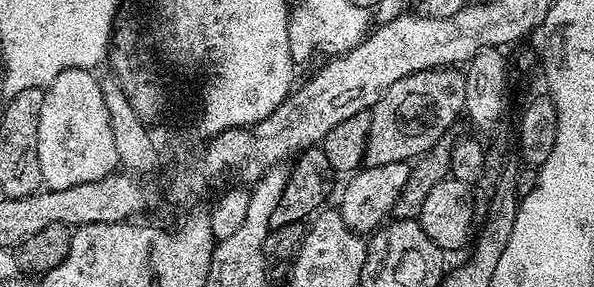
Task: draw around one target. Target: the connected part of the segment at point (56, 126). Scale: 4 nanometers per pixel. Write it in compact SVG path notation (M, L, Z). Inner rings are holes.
M66 69L62 73L58 73L58 77L54 77L52 84L43 88L42 114L38 117L38 165L42 169L44 187L47 190L74 189L74 185L86 185L90 181L102 181L117 170L120 158L118 157L118 149L114 149L114 129L110 127L110 113L106 111L106 101L102 101L101 80L99 78L95 79L92 75L95 74L91 70Z

